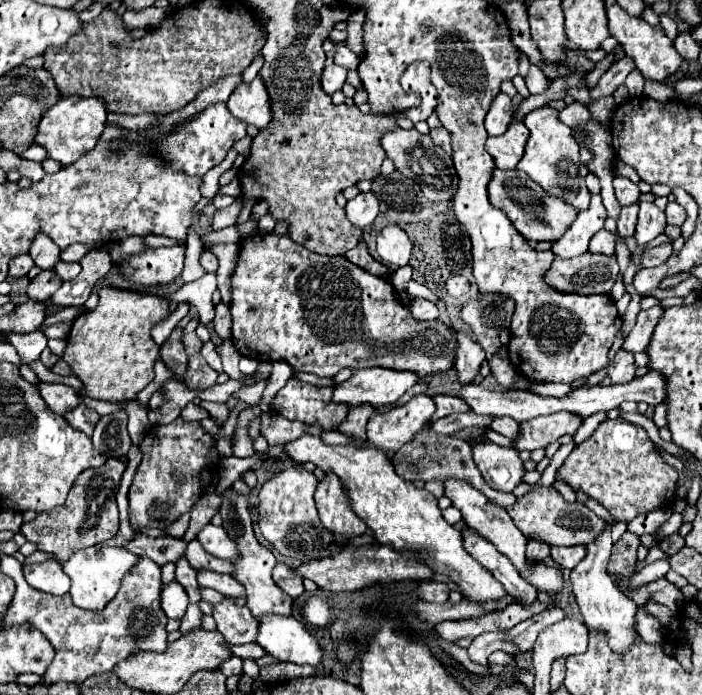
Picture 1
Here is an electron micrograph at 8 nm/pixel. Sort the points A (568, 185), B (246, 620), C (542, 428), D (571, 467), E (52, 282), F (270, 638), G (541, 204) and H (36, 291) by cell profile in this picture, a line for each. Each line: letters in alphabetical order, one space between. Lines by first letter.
A
B
C
D
E H
F
G

